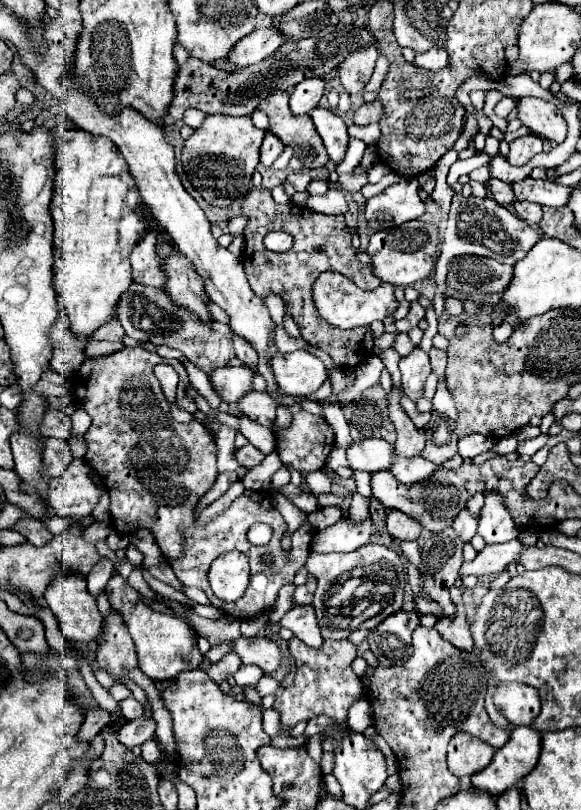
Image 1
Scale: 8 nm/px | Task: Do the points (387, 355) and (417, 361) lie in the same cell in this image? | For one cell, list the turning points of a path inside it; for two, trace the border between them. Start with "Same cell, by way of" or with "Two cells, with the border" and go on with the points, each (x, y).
Two cells, with the border (401, 357), (401, 360), (399, 361), (399, 369), (401, 372), (403, 393)

